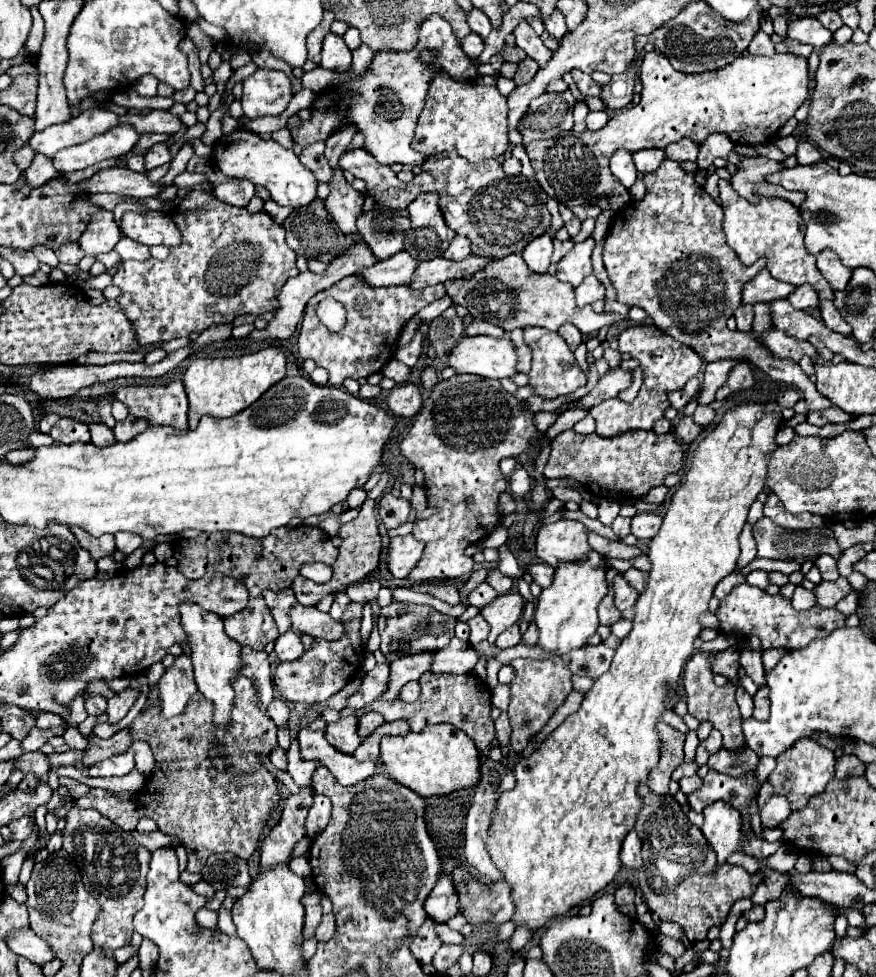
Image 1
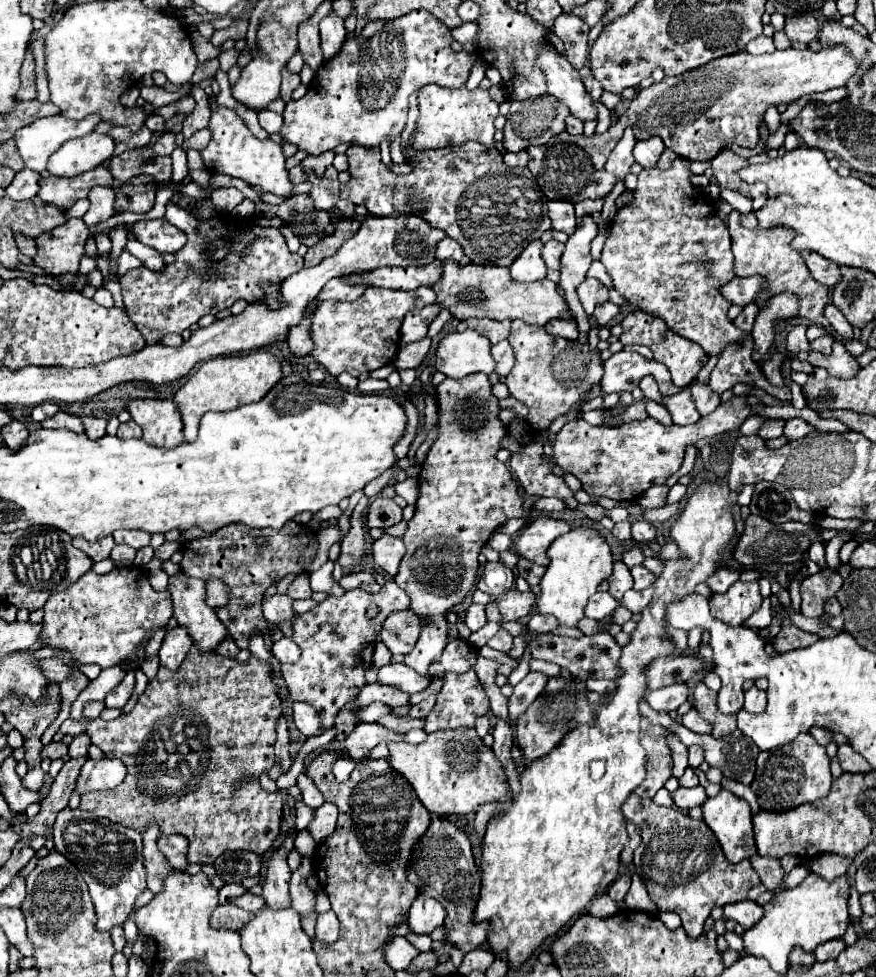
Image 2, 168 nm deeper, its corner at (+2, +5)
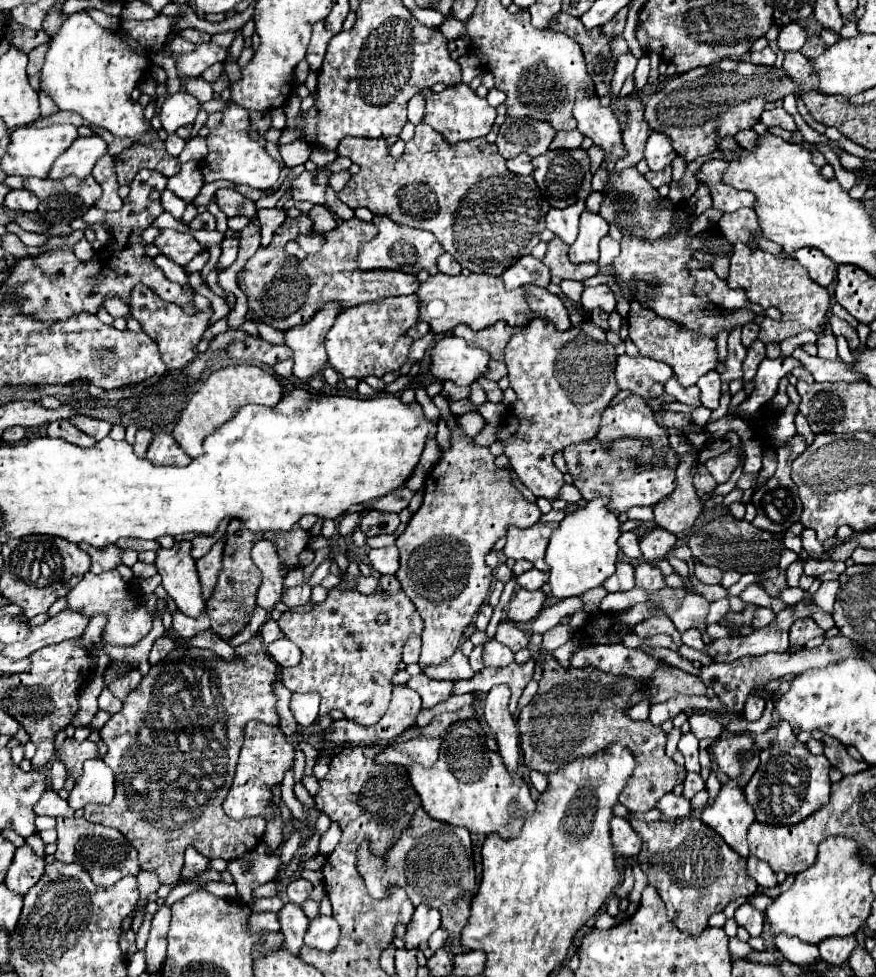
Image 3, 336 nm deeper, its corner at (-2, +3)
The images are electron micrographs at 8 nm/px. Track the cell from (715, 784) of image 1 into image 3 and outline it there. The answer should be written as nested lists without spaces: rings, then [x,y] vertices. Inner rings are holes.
[[[667,793],[659,803],[657,809],[667,817],[667,819],[681,819],[691,813],[691,803],[685,797],[677,797],[675,793]]]

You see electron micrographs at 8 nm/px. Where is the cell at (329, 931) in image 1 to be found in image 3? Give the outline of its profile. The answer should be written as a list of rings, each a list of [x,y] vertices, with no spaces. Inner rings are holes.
[[[317,915],[315,919],[309,921],[307,933],[305,933],[305,945],[327,951],[327,949],[335,949],[337,941],[339,941],[339,925],[335,917]]]

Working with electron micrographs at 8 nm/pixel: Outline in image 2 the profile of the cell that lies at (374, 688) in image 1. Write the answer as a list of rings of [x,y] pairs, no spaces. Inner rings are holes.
[[[389,663],[389,665],[379,667],[377,681],[383,685],[391,685],[391,687],[409,691],[409,693],[423,691],[429,685],[429,677],[421,677],[419,673],[405,667],[403,663]]]

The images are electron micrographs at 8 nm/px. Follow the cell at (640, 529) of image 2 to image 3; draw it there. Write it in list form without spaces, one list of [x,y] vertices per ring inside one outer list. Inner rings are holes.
[[[655,529],[641,539],[641,551],[643,559],[649,563],[655,563],[659,559],[665,559],[667,553],[675,547],[677,537],[665,529]]]

